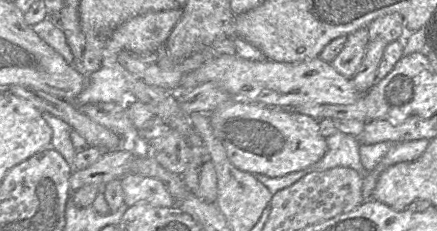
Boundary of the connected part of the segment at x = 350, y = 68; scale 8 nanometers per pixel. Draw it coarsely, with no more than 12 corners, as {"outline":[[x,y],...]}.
{"outline":[[367,27],[347,35],[331,65],[351,78],[370,42]]}

